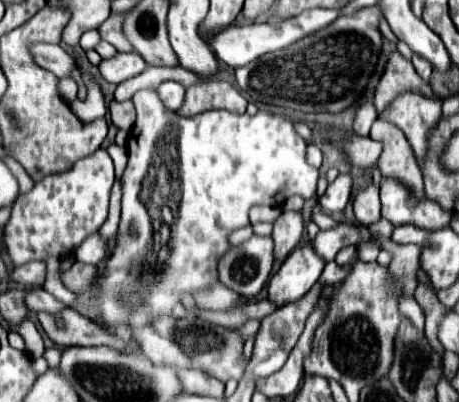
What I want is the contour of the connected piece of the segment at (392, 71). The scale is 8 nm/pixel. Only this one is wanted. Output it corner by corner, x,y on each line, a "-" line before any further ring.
391,52
389,54
389,60
385,64
385,70
383,70
383,76
375,88
375,106
377,106
377,112
381,112
383,108
389,106
389,102
399,96
401,92
419,92
419,94
425,94
425,96
433,96
433,90
429,84
425,84
419,74
415,72
413,64
403,58
399,52

